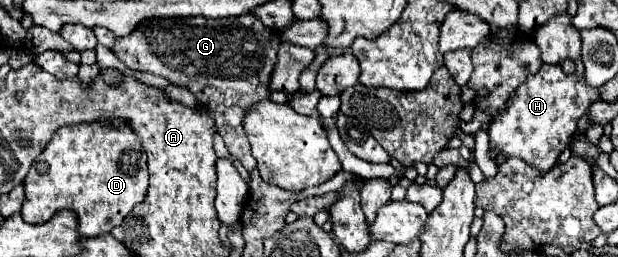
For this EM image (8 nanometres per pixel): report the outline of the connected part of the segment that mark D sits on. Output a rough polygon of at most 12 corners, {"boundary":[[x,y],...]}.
{"boundary":[[130,123],[60,127],[24,179],[22,219],[118,227],[148,189]]}

